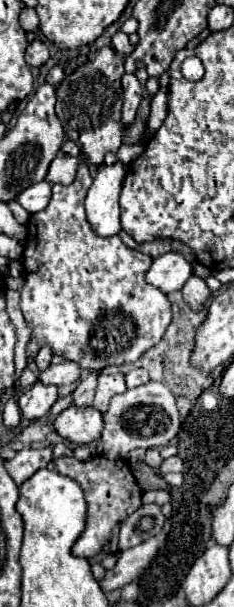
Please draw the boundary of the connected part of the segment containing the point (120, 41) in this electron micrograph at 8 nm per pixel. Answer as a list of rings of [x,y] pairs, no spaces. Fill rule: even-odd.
[[[121,31],[113,37],[113,49],[115,49],[119,55],[125,55],[125,57],[135,51],[135,47],[129,43],[129,35],[125,35],[125,33],[121,33]]]

